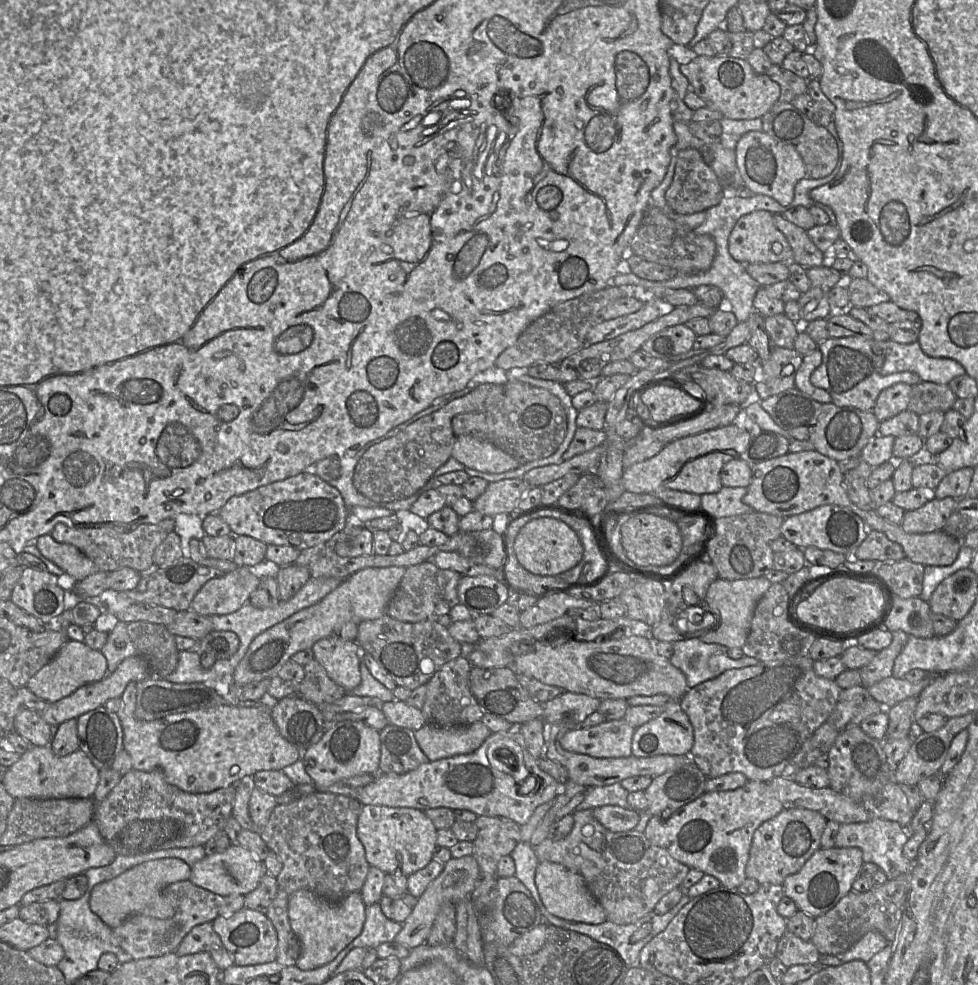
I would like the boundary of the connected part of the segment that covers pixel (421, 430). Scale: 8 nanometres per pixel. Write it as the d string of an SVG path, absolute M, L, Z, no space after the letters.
M482 383L437 411L410 424L406 421L394 427L383 435L383 439L387 439L360 450L354 457L331 455L316 462L311 471L340 492L348 509L355 506L379 508L373 501L394 502L408 498L422 489L436 470L452 457L456 439L452 429L453 417L484 411L502 394L502 384Z

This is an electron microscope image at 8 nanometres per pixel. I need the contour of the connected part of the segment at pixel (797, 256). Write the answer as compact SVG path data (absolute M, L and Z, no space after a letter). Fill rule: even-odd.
M773 214L773 222L784 234L791 247L793 263L805 269L827 264L828 257L816 248L805 230L787 221L780 214Z

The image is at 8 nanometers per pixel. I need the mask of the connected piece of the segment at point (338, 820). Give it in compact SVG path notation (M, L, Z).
M313 792L309 795L298 796L288 804L278 804L270 815L260 835L269 849L275 852L282 862L282 870L276 876L278 892L269 906L266 916L270 919L277 932L278 963L284 966L295 966L301 953L300 942L293 932L288 916L288 901L292 893L299 890L310 891L329 901L339 902L352 892L360 892L370 868L365 856L365 849L357 836L357 822L363 804L357 799L329 792Z

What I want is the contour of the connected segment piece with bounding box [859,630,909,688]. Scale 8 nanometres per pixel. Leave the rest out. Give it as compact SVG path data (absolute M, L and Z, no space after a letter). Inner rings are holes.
M896 630L892 632L892 636L890 645L878 651L868 665L859 669L861 685L865 688L892 676L895 659L905 646L909 635L901 630Z

